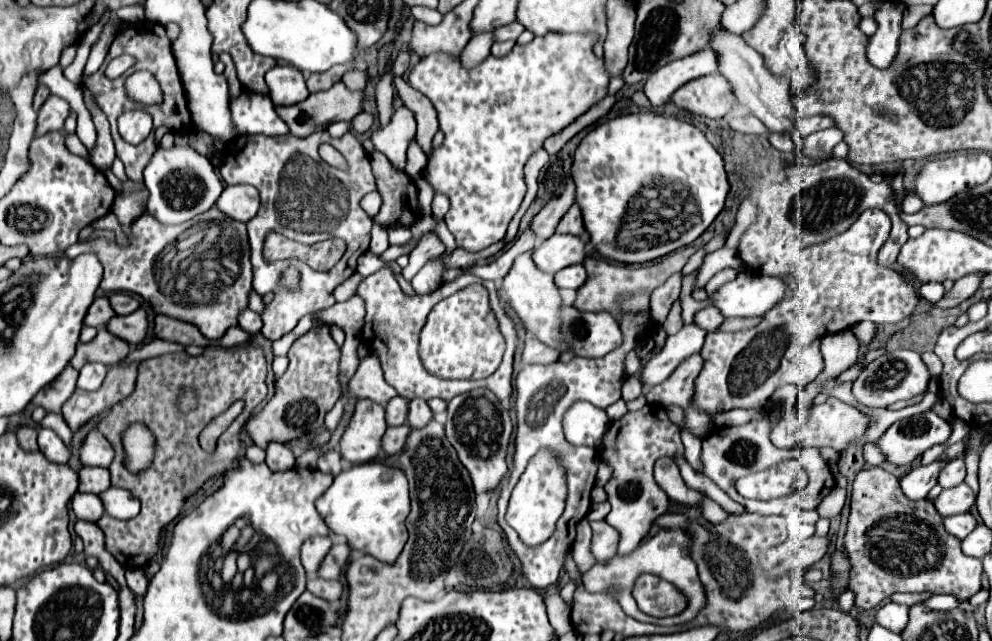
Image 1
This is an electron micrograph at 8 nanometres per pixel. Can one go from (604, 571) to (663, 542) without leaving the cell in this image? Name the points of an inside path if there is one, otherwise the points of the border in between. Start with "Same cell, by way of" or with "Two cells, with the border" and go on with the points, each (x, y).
Same cell, by way of (653, 544)

